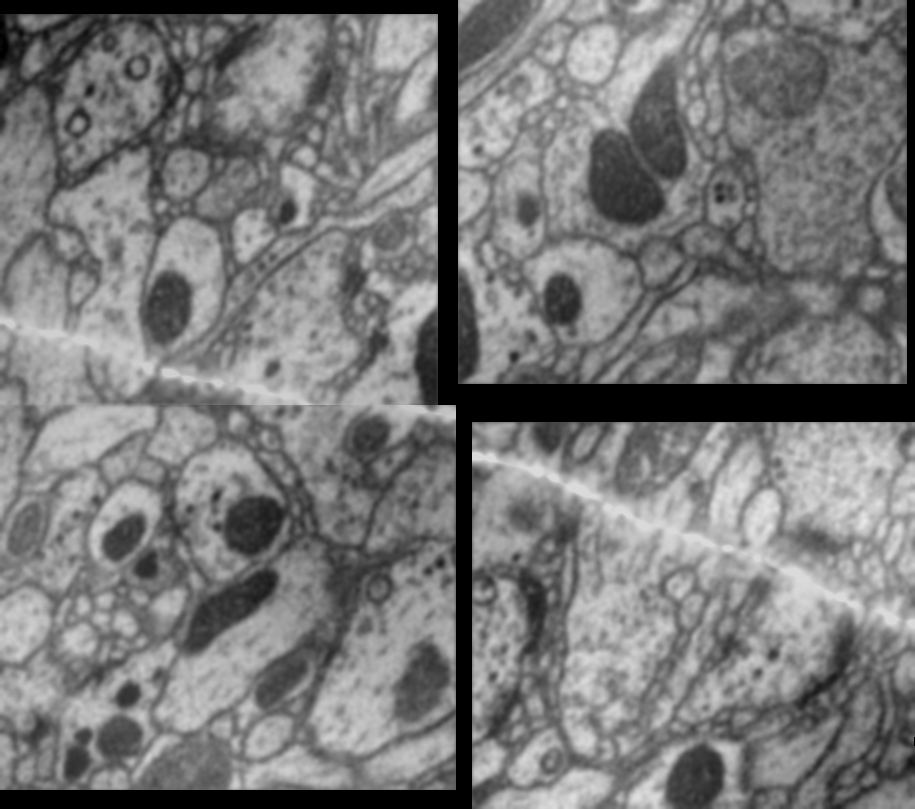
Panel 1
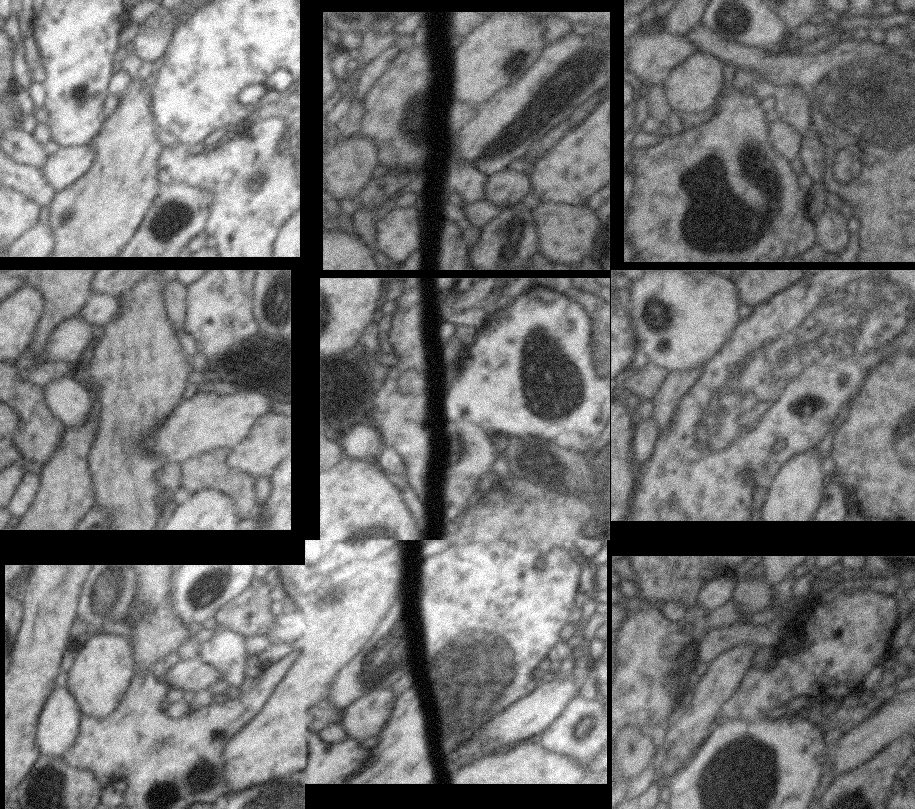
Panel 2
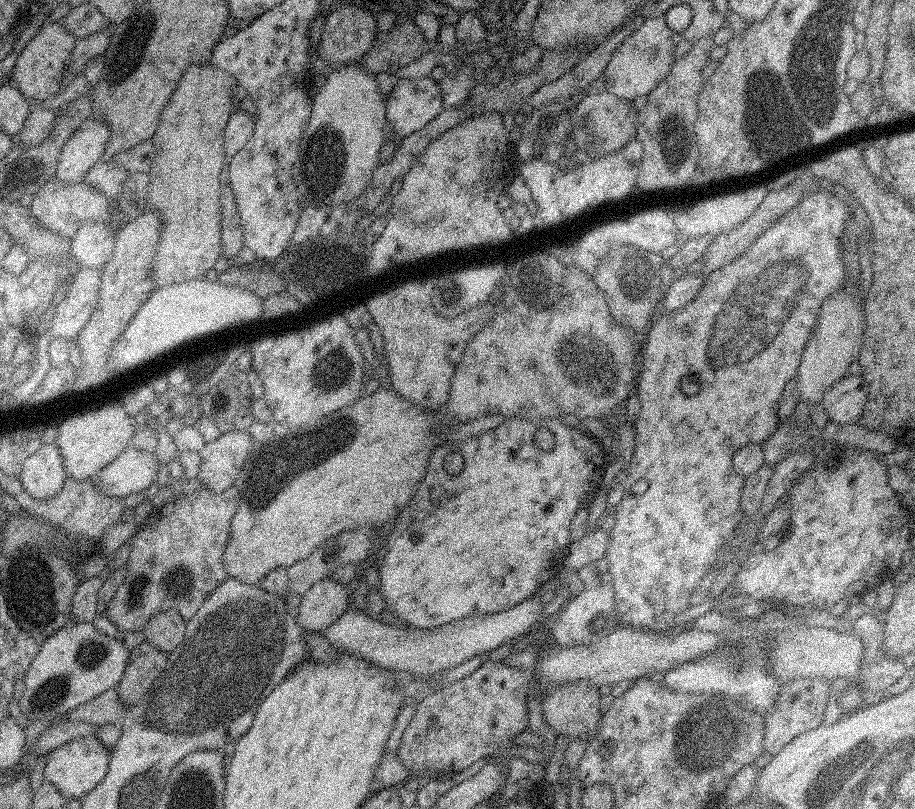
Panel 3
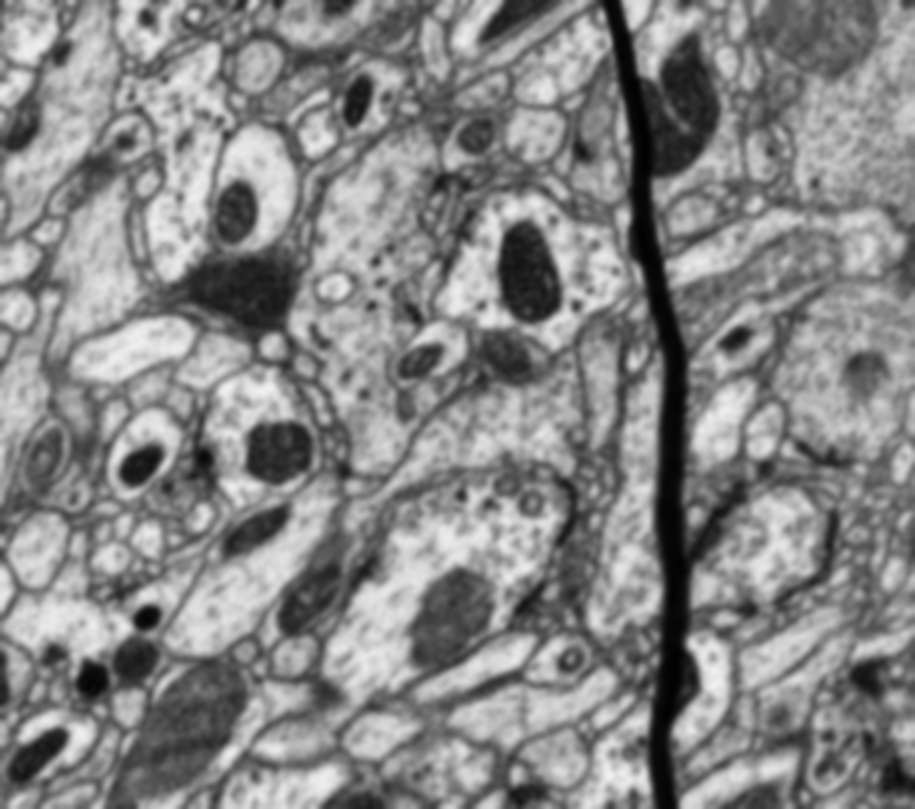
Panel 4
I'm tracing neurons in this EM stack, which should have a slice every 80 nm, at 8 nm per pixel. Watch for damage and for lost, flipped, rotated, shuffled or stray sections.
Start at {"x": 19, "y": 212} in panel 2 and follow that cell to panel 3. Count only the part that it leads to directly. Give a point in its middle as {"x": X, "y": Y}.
{"x": 38, "y": 74}

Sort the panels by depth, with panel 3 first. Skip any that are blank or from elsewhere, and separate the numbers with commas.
3, 1, 4, 2

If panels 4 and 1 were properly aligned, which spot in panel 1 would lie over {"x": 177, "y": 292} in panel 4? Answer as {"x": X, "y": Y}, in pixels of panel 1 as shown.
{"x": 127, "y": 402}

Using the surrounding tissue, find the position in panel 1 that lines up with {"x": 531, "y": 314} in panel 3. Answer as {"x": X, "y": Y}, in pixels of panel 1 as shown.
{"x": 447, "y": 442}

